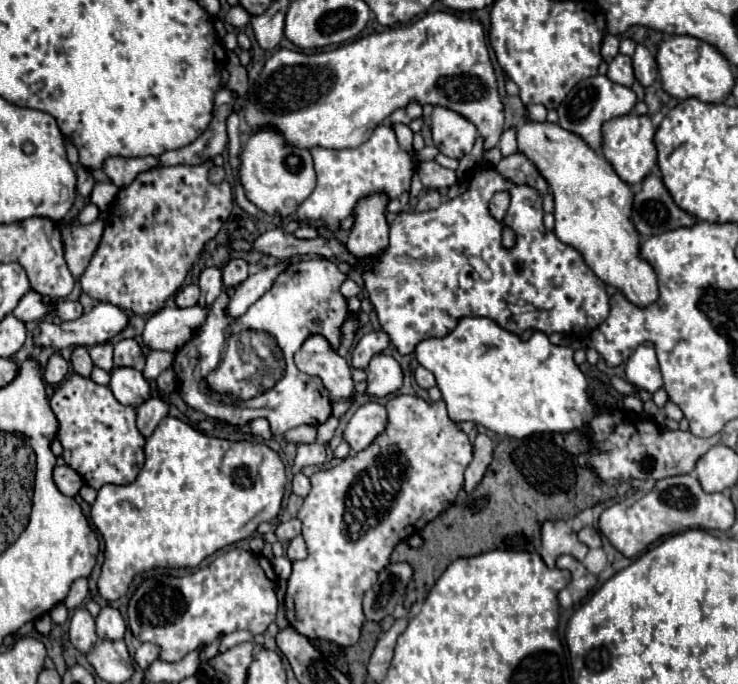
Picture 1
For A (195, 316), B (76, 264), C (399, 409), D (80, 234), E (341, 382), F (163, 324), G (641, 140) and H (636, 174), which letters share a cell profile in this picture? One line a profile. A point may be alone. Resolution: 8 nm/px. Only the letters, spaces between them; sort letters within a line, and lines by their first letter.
A F
B D
C
E
G H

